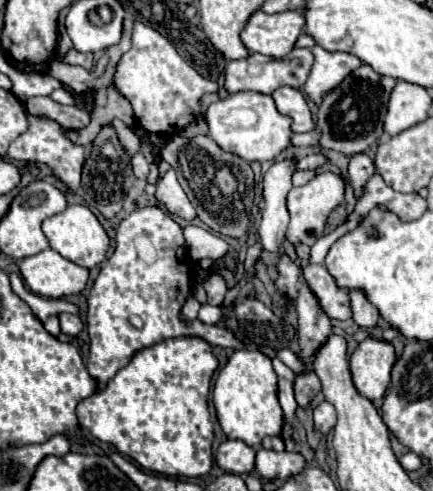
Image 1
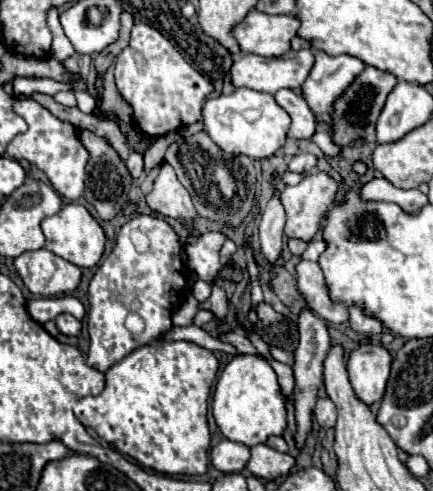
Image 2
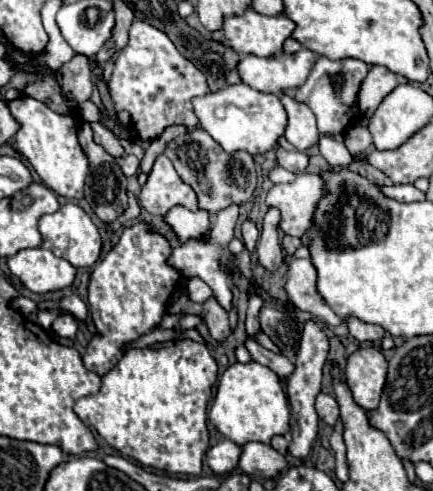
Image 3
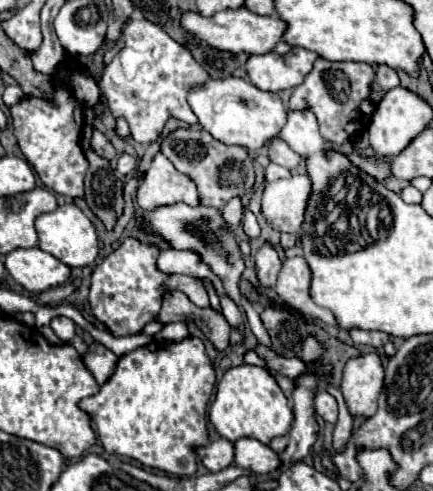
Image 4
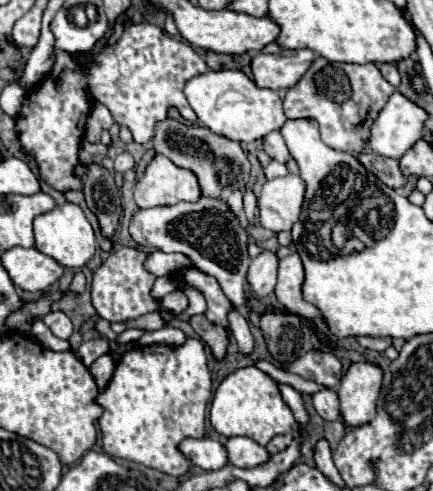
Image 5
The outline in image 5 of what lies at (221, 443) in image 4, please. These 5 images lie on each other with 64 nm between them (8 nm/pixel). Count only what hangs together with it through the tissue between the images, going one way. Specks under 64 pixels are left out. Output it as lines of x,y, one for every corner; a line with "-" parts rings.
188,438
180,444
180,450
192,460
192,464
204,470
220,470
228,464
228,452
224,452
224,444
210,438

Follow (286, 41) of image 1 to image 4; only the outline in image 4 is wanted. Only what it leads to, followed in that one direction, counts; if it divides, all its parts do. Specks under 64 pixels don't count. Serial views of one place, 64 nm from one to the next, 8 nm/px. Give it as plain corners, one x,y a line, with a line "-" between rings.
246,8
238,10
224,10
214,14
212,18
204,18
194,12
186,12
182,16
182,26
206,42
212,48
228,50
228,52
246,52
246,54
268,54
274,50
274,46
282,40
284,32
288,30
288,24
280,20
280,16
256,16
254,12
248,12

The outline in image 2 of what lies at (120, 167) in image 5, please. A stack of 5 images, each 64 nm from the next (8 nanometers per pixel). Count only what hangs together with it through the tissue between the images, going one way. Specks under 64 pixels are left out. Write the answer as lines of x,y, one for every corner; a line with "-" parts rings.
132,152
132,154
128,156
128,160
126,160
126,166
128,166
132,178
140,178
140,176
144,174
144,158
142,158
142,154

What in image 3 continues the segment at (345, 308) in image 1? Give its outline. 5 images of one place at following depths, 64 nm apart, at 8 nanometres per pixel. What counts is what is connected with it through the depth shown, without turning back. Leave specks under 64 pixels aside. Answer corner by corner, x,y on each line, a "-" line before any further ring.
294,260
288,268
286,280
288,298
302,310
308,310
318,320
326,322
328,326
340,326
344,320
320,300
320,292
316,292
316,266
312,260

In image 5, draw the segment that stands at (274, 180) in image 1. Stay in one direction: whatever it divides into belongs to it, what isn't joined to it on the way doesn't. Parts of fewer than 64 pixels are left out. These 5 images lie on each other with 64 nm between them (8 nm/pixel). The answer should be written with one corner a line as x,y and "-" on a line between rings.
262,252
258,254
248,268
248,284
250,290
262,298
270,294
276,286
276,272
278,272
278,256
272,252

